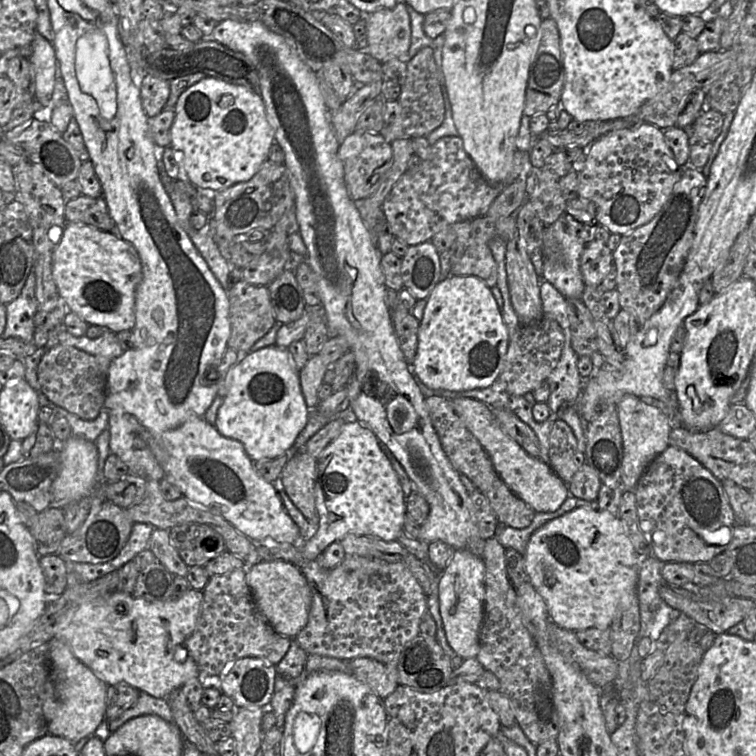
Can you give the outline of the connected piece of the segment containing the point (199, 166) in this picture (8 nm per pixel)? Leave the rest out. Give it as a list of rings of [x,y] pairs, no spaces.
[[[207,76],[180,95],[174,112],[171,146],[177,151],[176,161],[181,163],[188,180],[195,187],[223,191],[237,183],[250,180],[268,159],[275,133],[267,120],[260,93]]]

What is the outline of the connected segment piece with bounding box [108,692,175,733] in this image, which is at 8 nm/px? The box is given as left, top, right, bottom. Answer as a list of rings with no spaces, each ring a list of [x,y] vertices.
[[[140,692],[132,707],[124,711],[115,720],[108,721],[110,733],[116,731],[128,720],[142,715],[157,715],[169,723],[175,723],[166,698],[156,698],[145,692]]]

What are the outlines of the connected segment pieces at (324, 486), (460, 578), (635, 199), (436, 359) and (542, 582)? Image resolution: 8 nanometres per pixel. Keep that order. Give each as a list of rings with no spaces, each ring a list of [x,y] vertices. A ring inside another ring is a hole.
[[[357,420],[345,422],[338,436],[316,458],[314,498],[318,516],[317,531],[300,549],[307,561],[315,561],[332,542],[348,535],[397,540],[406,514],[405,497],[390,461],[381,450],[376,435]]]
[[[466,549],[455,550],[446,568],[439,573],[438,597],[450,647],[462,659],[476,657],[485,605],[485,565],[482,556]]]
[[[640,123],[611,131],[593,141],[586,150],[585,167],[578,175],[579,197],[593,204],[597,223],[611,234],[623,236],[649,222],[662,209],[681,178],[682,168],[665,142],[663,130],[650,123]]]
[[[450,275],[440,280],[427,298],[418,329],[416,356],[411,365],[416,379],[432,390],[467,391],[491,386],[499,377],[509,335],[491,289],[478,277]]]
[[[575,508],[545,523],[532,534],[523,556],[529,582],[543,598],[551,621],[567,630],[609,629],[622,598],[637,592],[638,557],[620,517],[608,511]]]

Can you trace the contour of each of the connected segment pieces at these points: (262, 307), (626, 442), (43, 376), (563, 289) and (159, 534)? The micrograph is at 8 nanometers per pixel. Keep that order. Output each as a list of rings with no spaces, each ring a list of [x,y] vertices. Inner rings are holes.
[[[241,279],[229,287],[230,301],[230,337],[228,347],[235,349],[238,355],[246,354],[257,340],[263,337],[276,322],[267,286],[257,286]]]
[[[632,394],[625,395],[617,408],[623,444],[621,483],[624,490],[634,491],[649,464],[670,445],[671,419],[659,408]]]
[[[57,343],[43,355],[37,376],[42,393],[51,402],[82,419],[95,419],[104,406],[107,373],[102,371],[96,358],[87,352]]]
[[[561,215],[550,226],[561,246],[557,259],[544,259],[543,277],[567,299],[582,299],[585,283],[580,271],[581,254],[588,243],[579,239]]]
[[[154,528],[147,547],[172,575],[186,576],[188,566],[172,545],[169,530]]]

